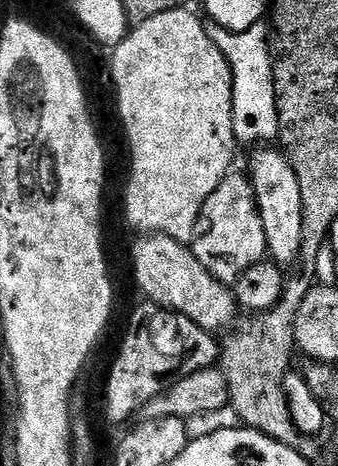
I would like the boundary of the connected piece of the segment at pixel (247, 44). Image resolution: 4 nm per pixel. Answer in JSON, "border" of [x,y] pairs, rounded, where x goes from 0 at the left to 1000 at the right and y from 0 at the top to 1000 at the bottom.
{"border":[[[607,45],[612,75],[660,109],[689,155],[689,298],[710,313],[808,307],[822,300],[825,238],[814,221],[802,62],[775,49],[731,67],[686,71],[630,45]]]}

